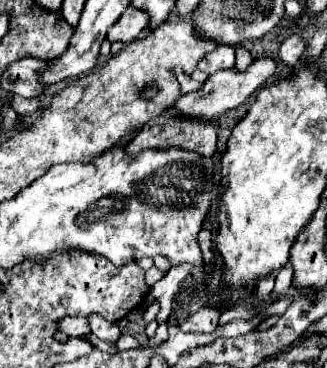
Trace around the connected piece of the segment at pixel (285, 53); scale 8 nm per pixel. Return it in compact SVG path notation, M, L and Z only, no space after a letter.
M293 33L293 35L289 35L289 37L281 43L279 59L281 59L285 65L293 67L293 65L301 59L305 47L307 47L307 43L301 39L301 35L299 35L299 33Z

